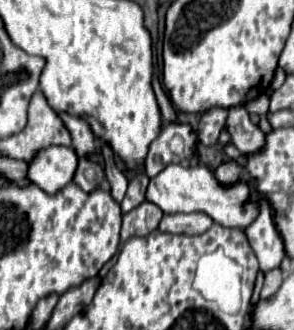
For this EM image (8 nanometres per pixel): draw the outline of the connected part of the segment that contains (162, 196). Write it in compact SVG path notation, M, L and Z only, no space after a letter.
M169 165L165 171L161 171L157 177L151 179L147 189L147 201L159 205L163 213L203 211L215 223L223 227L237 227L237 229L247 229L259 215L259 203L251 199L251 191L247 183L235 183L231 187L223 187L215 179L215 171L207 165L197 165L187 169L181 165Z

